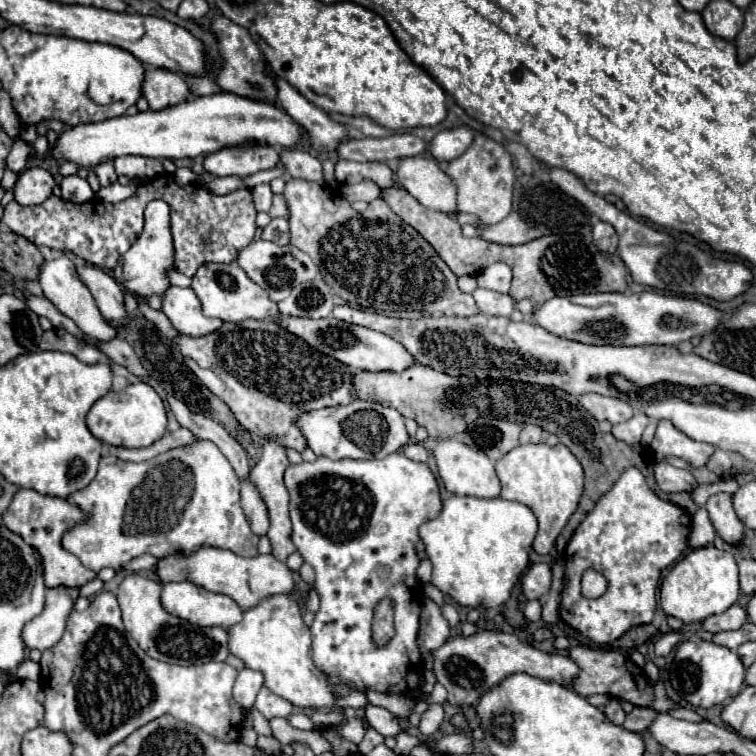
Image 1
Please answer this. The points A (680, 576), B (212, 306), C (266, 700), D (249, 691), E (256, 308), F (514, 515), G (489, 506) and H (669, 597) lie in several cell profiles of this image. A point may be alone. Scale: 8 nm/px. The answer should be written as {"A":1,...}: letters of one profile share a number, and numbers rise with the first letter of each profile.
{"A":1,"B":2,"C":3,"D":4,"E":2,"F":5,"G":5,"H":1}

